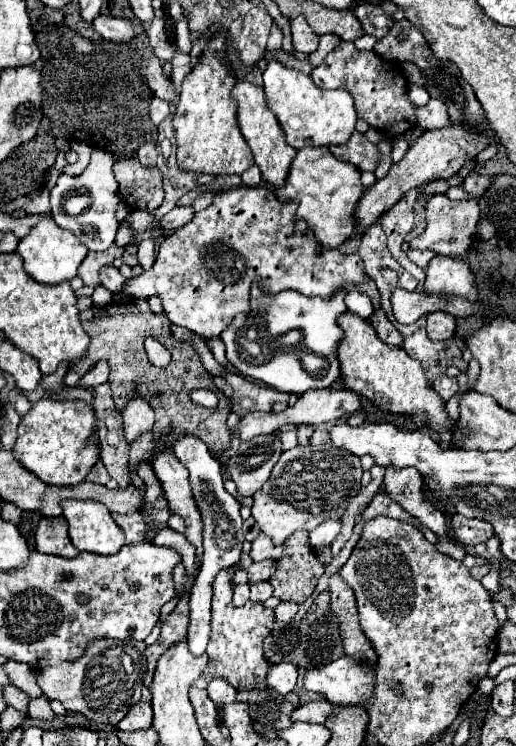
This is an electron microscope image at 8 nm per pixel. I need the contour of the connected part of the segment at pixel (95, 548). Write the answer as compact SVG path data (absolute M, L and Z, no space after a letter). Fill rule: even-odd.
M63 499L61 507L69 523L69 537L79 551L113 555L125 545L121 527L103 503L93 499Z

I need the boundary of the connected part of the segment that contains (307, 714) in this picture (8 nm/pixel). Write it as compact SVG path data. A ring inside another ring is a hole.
M311 701L305 705L299 705L291 713L291 721L307 721L307 723L325 723L325 719L331 715L333 705L329 701Z

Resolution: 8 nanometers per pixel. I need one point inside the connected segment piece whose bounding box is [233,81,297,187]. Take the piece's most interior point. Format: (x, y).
(273, 156)

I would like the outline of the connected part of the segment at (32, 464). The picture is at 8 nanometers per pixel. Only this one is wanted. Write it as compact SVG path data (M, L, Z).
M37 401L19 423L19 437L13 447L15 461L49 485L77 485L99 461L95 419L95 409L87 401Z

